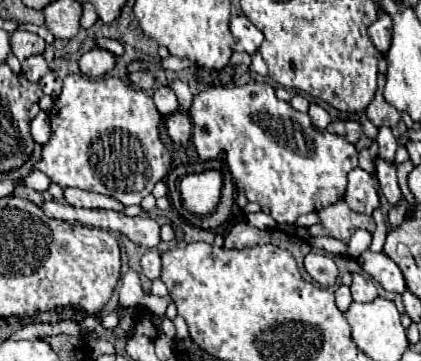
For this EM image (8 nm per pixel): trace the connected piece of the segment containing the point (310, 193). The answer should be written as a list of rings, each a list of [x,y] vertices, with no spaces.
[[[250,82],[244,86],[210,86],[198,92],[190,106],[192,118],[192,142],[202,160],[218,158],[224,152],[224,160],[234,176],[234,182],[246,192],[248,202],[270,208],[270,216],[278,224],[292,226],[298,216],[318,212],[320,206],[332,206],[338,200],[344,200],[346,194],[346,176],[358,164],[356,148],[342,136],[320,130],[310,122],[308,114],[296,112],[288,102],[276,98],[274,88],[266,82]]]

